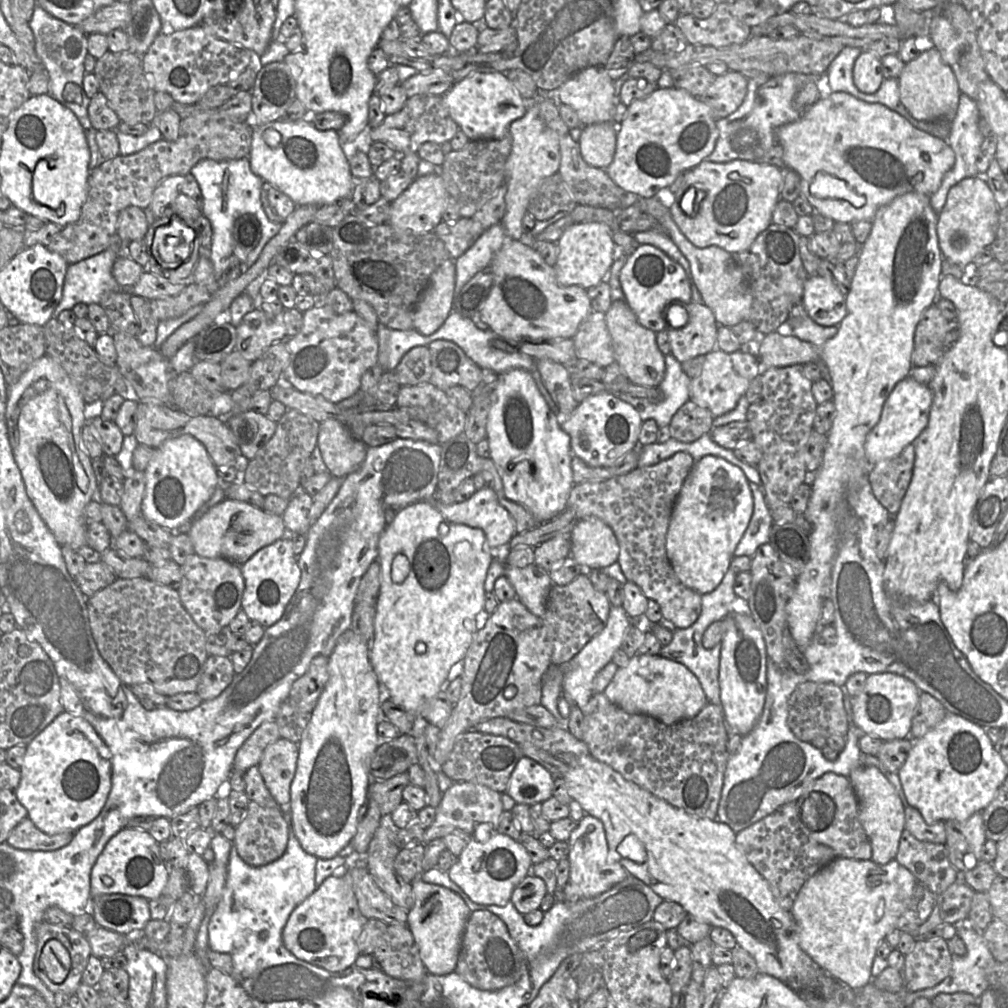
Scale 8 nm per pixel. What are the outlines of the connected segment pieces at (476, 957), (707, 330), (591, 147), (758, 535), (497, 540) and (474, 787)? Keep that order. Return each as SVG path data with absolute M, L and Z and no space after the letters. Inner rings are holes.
M472 912L468 918L455 972L472 987L497 991L513 985L521 975L522 952L510 936L506 924L495 914Z
M676 302L673 305L684 308L688 317L685 326L666 328L671 348L670 354L682 363L716 349L719 324L712 310L703 303L680 304Z
M601 122L582 127L579 146L582 158L590 166L606 169L616 151L618 125Z
M749 482L749 485L753 496L753 513L734 556L752 557L759 546L769 542L770 530L774 523L762 486L752 482Z
M492 487L477 490L468 500L442 504L432 496L423 500L436 508L449 522L483 530L492 551L506 550L516 533L511 514L499 503Z
M455 782L444 793L438 807L433 823L424 830L422 842L429 843L433 839L443 838L454 830L461 830L473 837L476 827L486 823L492 825L497 831L499 818L504 811L501 793L484 785L470 782Z

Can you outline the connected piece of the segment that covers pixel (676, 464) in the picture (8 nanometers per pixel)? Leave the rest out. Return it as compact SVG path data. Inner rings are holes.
M677 452L655 465L637 467L626 474L602 482L574 485L566 504L566 509L575 512L577 520L594 516L613 530L620 548L617 563L627 581L636 584L648 599L657 602L663 618L674 624L677 629L688 628L694 624L702 609L702 595L681 583L666 553L666 535L673 506L694 464L695 460L689 453Z

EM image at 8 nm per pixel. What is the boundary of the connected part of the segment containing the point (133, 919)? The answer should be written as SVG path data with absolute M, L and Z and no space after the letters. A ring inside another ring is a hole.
M103 894L91 899L90 908L98 927L105 927L124 935L134 930L143 930L151 920L149 900L141 896Z

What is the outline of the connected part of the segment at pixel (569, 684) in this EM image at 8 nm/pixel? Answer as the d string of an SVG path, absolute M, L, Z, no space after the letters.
M612 606L605 628L594 636L572 659L563 665L562 696L558 700L558 710L562 717L569 718L571 705L577 705L581 710L593 695L592 684L597 673L609 662L615 651L621 647L627 628L632 625L632 619L622 606Z

